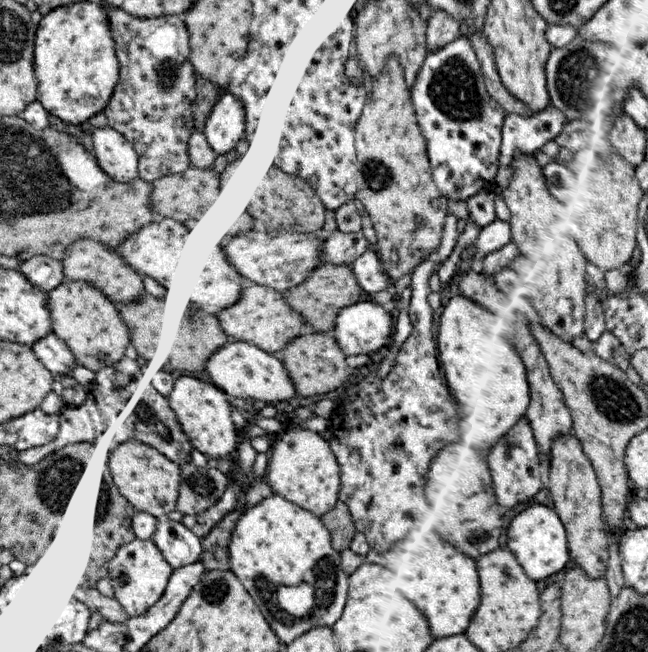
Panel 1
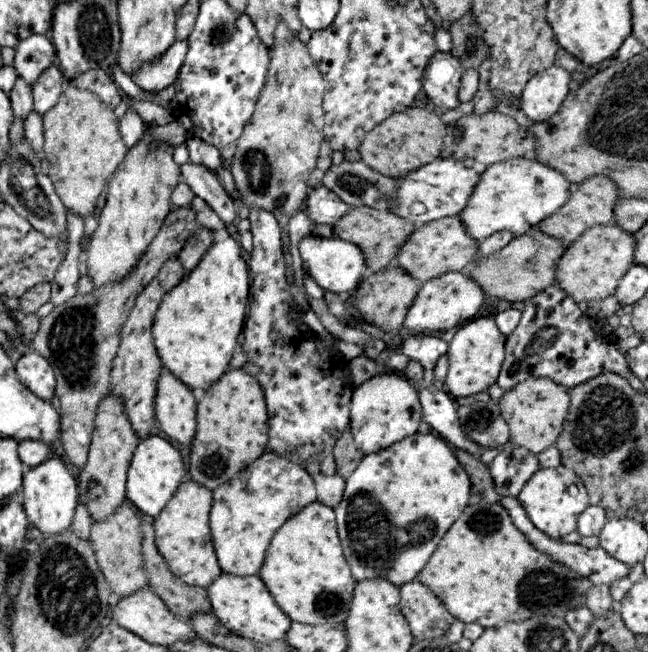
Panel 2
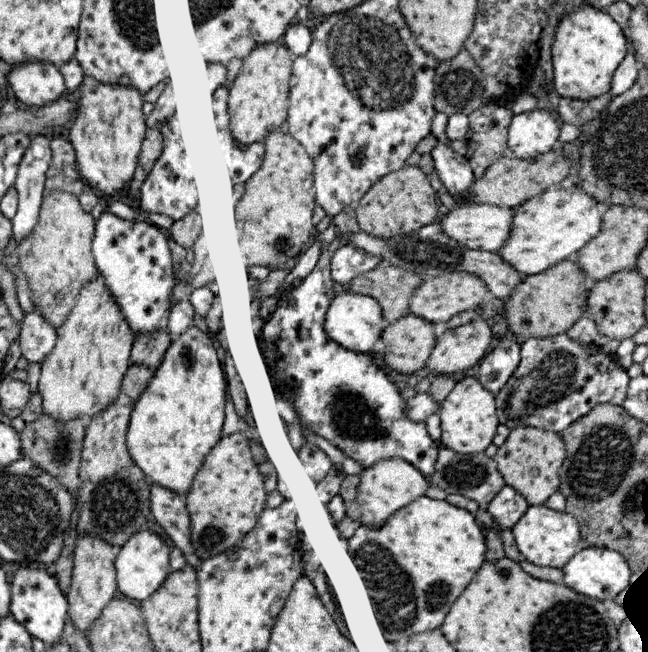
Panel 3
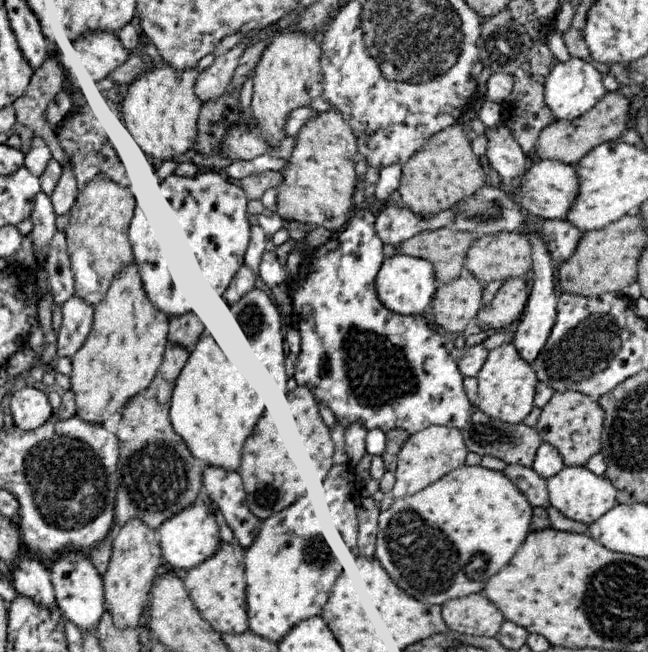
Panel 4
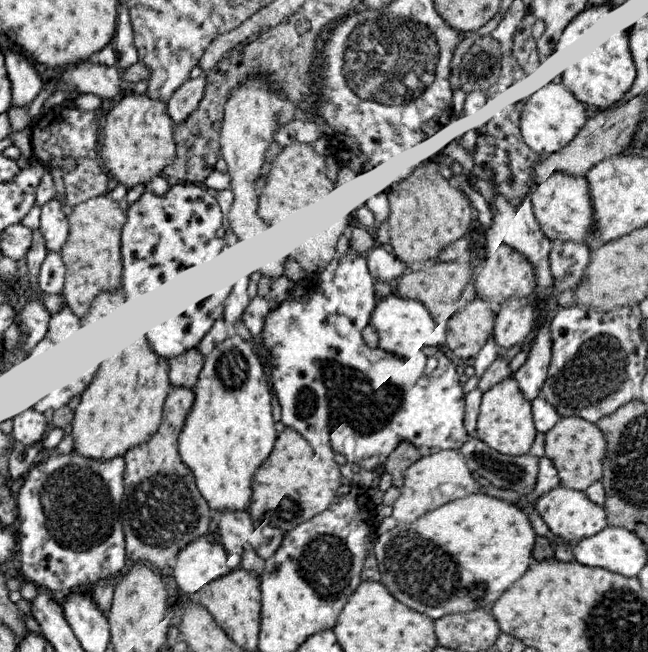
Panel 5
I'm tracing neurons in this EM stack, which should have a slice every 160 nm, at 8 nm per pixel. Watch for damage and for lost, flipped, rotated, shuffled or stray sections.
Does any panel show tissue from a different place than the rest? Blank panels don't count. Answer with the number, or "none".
none

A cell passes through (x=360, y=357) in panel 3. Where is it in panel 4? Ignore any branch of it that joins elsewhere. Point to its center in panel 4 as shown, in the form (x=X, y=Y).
(x=388, y=371)

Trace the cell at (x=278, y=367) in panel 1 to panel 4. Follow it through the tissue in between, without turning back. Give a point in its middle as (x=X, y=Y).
(x=507, y=306)

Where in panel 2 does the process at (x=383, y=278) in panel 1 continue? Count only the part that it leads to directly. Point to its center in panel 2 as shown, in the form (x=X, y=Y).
(x=323, y=208)

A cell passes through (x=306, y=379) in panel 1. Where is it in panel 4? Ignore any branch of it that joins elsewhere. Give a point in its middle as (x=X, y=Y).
(x=455, y=304)

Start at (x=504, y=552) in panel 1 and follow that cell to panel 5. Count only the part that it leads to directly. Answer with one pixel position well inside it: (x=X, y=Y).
(x=234, y=601)

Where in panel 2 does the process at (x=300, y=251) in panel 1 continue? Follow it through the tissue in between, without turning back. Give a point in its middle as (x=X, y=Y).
(x=443, y=186)

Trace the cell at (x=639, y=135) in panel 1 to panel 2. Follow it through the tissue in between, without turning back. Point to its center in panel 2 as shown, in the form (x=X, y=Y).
(x=47, y=90)

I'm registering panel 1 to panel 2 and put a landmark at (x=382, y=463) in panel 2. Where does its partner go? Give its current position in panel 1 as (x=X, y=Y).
(x=303, y=528)

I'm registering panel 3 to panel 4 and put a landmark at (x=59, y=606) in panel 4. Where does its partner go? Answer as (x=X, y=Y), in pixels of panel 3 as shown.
(x=26, y=639)

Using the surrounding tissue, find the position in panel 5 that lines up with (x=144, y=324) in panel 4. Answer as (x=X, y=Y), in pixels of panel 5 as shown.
(x=149, y=350)

